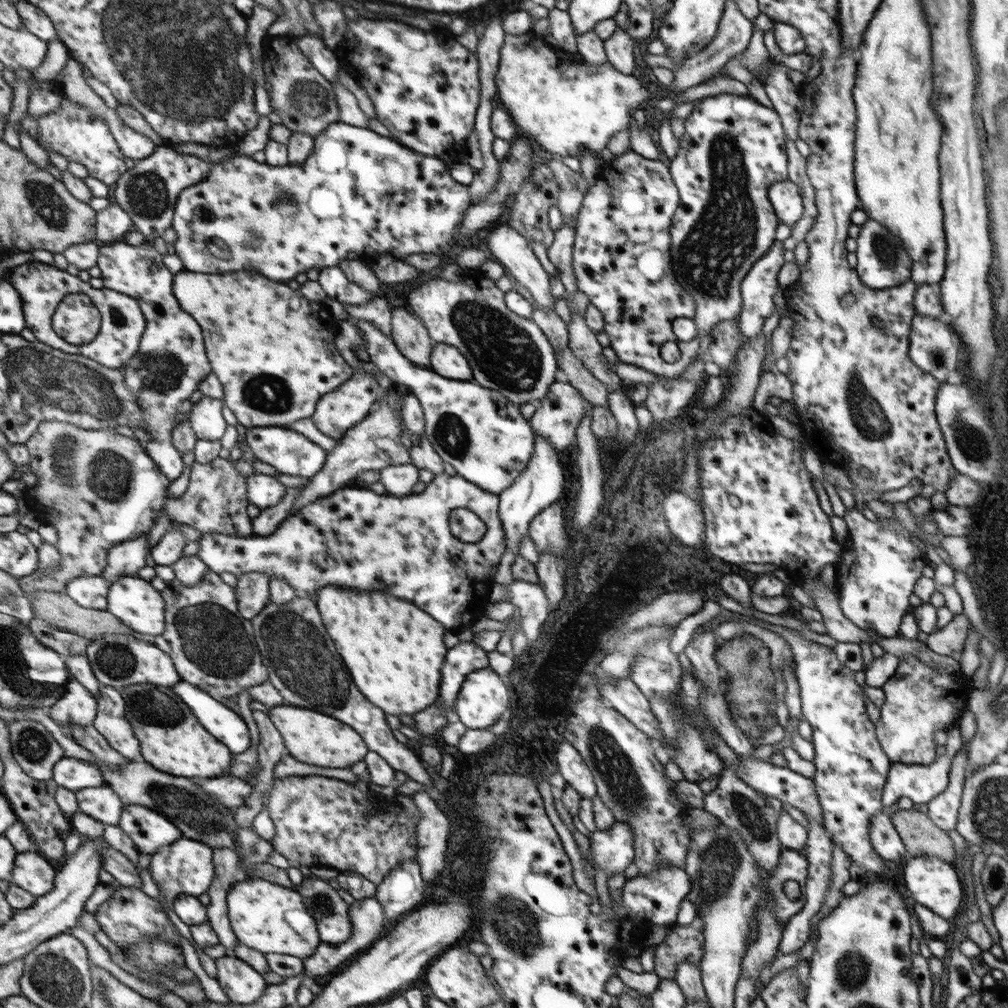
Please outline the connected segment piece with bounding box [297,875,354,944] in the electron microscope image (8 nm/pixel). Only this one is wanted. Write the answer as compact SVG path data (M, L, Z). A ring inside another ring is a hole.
M310 875L298 888L297 891L303 892L307 910L311 912L311 916L315 916L319 924L323 942L329 944L350 942L354 936L351 905L343 900L340 891L333 886L333 883Z

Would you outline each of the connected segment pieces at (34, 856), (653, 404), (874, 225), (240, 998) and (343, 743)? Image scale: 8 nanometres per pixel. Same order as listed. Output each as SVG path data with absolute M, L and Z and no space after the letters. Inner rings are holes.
M40 851L19 854L14 868L13 884L39 898L53 891L56 871Z
M659 377L654 383L646 386L647 399L642 404L652 416L652 420L665 424L679 416L681 408L687 406L695 394L695 386L689 380L663 379Z
M867 219L861 226L856 238L855 268L862 284L871 289L885 289L898 286L911 278L911 259L904 251L898 238L893 236L884 226L874 220Z
M225 955L215 960L217 980L230 1002L240 1005L256 1003L267 990L267 982L255 967L239 957Z
M291 704L271 707L268 713L285 738L289 752L301 762L323 768L350 769L353 764L365 760L368 749L359 733L335 717Z

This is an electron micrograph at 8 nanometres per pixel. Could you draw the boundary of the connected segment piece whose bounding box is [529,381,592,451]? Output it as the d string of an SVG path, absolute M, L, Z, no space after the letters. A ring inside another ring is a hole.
M559 381L551 384L539 406L529 420L531 428L559 451L574 443L582 416L592 408L576 388Z

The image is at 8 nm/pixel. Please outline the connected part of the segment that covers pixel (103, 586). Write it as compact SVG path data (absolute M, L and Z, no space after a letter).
M81 576L74 578L66 593L85 608L108 610L108 594L112 581L104 576Z

